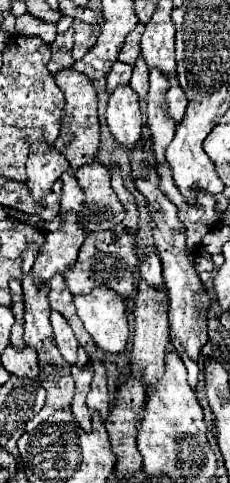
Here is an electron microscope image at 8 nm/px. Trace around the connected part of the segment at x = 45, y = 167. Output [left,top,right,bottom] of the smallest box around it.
[26,141,68,201]

